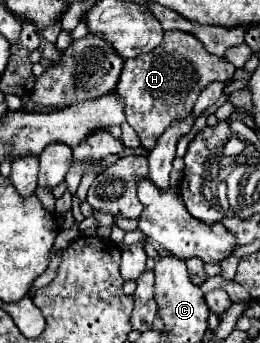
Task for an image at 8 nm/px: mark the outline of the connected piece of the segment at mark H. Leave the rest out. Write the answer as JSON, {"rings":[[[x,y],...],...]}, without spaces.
{"rings":[[[168,30],[164,34],[164,42],[152,52],[124,62],[116,92],[124,100],[126,122],[136,130],[142,146],[152,148],[158,136],[174,120],[184,118],[192,112],[202,88],[216,80],[228,82],[234,72],[236,68],[228,60],[206,52],[204,44],[196,36],[180,30]]]}

